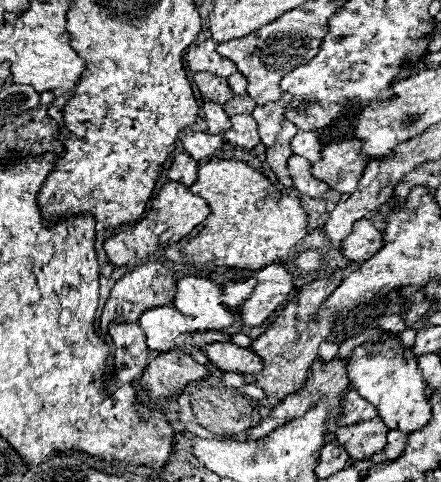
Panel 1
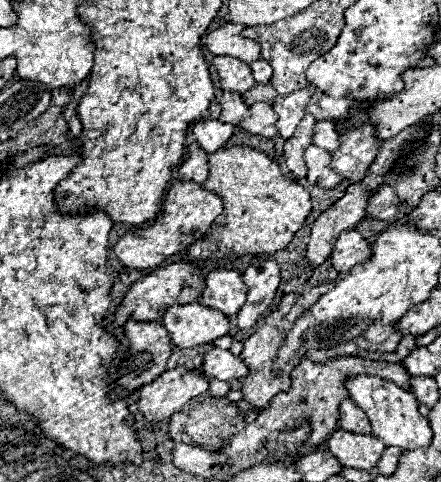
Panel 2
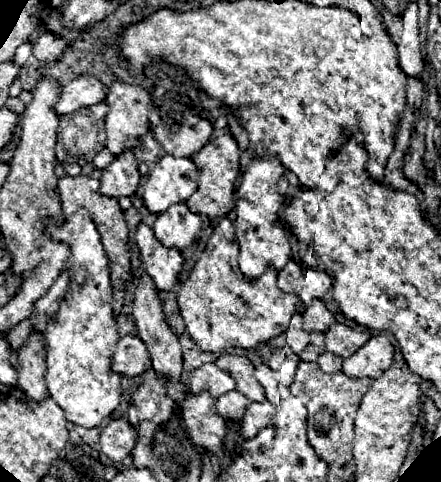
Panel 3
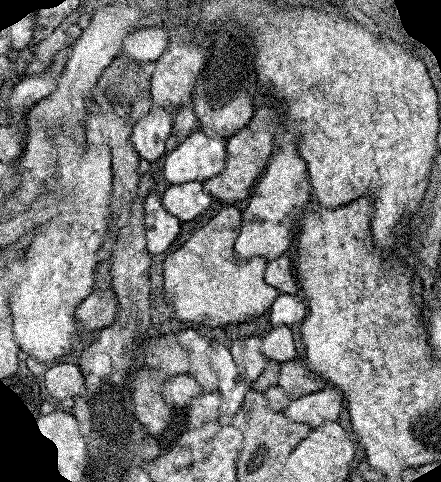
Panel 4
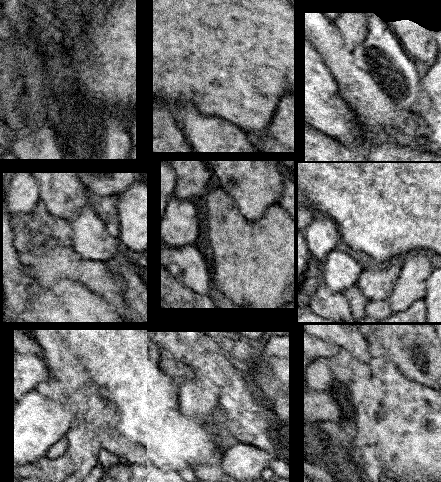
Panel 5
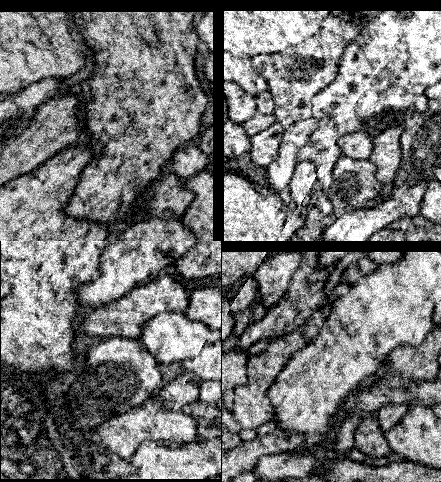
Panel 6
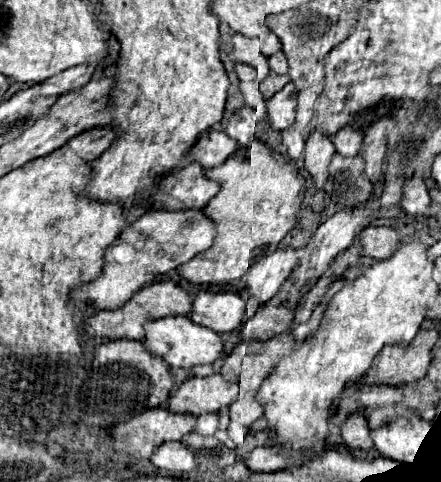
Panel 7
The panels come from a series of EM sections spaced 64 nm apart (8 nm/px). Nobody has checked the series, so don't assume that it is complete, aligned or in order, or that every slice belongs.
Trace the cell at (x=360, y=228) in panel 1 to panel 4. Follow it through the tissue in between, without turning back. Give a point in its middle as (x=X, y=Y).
(x=98, y=309)

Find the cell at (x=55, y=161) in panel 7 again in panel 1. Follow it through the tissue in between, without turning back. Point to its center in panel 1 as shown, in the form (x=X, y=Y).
(x=49, y=386)

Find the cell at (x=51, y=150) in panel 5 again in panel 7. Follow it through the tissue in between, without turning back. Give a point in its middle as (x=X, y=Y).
(x=137, y=439)

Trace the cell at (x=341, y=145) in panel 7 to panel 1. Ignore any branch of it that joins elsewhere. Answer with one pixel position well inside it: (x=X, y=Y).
(x=307, y=145)

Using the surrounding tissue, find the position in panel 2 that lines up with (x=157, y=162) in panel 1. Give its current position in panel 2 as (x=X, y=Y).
(x=167, y=157)

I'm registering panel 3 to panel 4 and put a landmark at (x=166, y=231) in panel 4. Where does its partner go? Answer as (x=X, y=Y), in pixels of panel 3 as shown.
(x=169, y=264)

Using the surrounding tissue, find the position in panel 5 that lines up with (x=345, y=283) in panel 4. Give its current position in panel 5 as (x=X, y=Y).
(x=338, y=172)

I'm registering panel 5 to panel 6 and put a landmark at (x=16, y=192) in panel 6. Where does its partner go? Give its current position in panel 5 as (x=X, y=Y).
(x=316, y=77)

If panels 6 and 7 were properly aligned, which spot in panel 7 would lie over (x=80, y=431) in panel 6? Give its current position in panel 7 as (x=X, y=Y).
(x=100, y=425)

